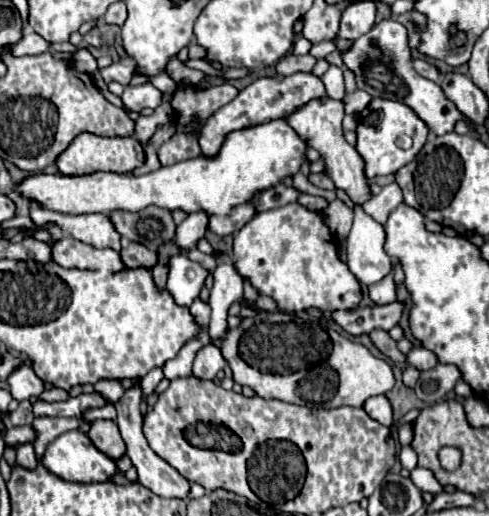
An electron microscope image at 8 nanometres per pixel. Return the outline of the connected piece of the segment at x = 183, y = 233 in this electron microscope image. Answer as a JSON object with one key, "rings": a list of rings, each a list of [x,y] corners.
{"rings":[[[193,212],[189,214],[179,226],[177,226],[177,244],[183,248],[185,252],[185,242],[197,242],[199,238],[205,236],[207,232],[207,224],[209,224],[209,216],[207,212]]]}

